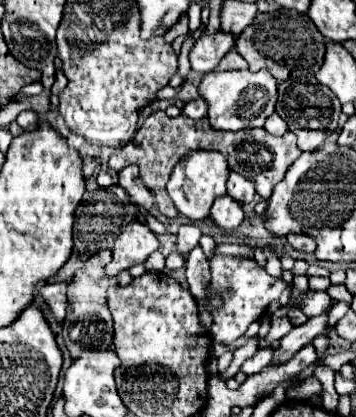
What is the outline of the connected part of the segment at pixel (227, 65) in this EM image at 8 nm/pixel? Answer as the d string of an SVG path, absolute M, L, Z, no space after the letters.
M235 50L229 52L229 56L225 56L225 60L221 60L221 64L217 66L217 70L237 70L237 68L247 68L243 56L239 56Z

